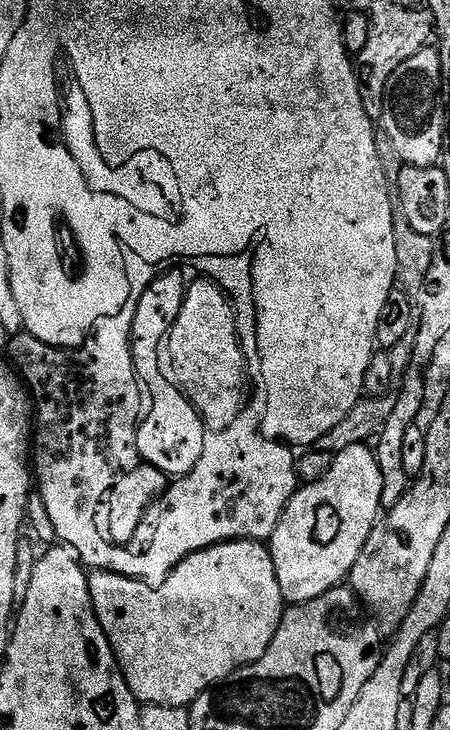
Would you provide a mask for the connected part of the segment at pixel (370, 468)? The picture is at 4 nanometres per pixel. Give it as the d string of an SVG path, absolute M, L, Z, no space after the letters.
M367 443L348 446L335 453L330 470L326 470L322 478L313 484L297 487L270 541L274 574L282 589L285 605L305 604L325 596L329 590L341 587L349 579L354 562L358 562L358 554L362 554L362 546L366 546L366 538L370 538L372 528L381 515L381 498L382 472L378 470L375 451Z

